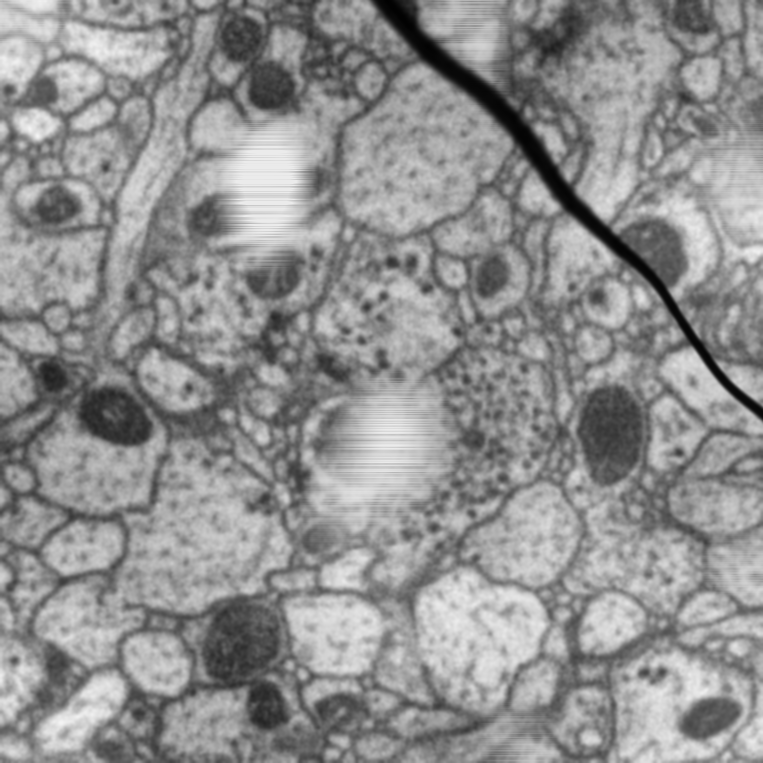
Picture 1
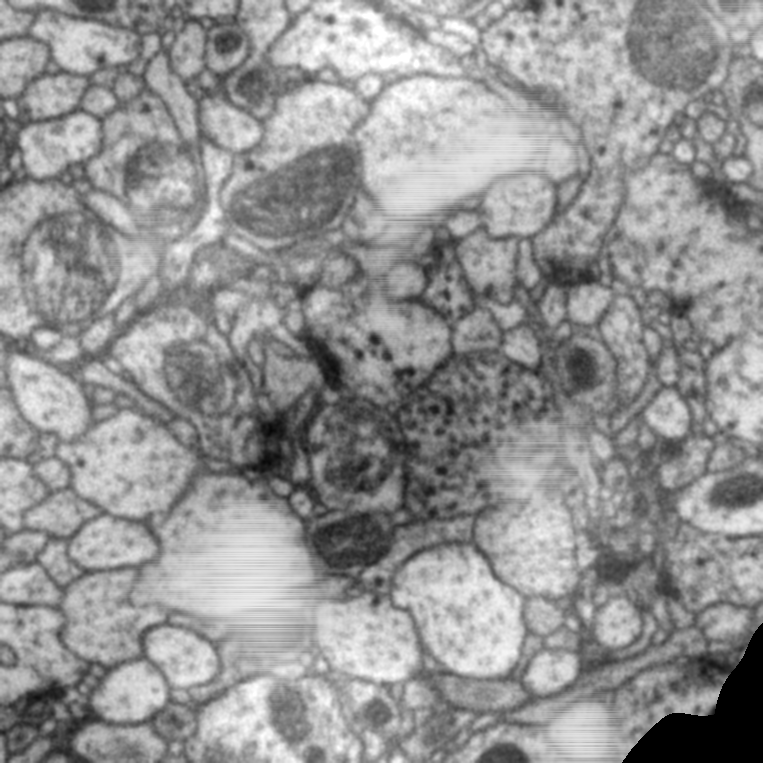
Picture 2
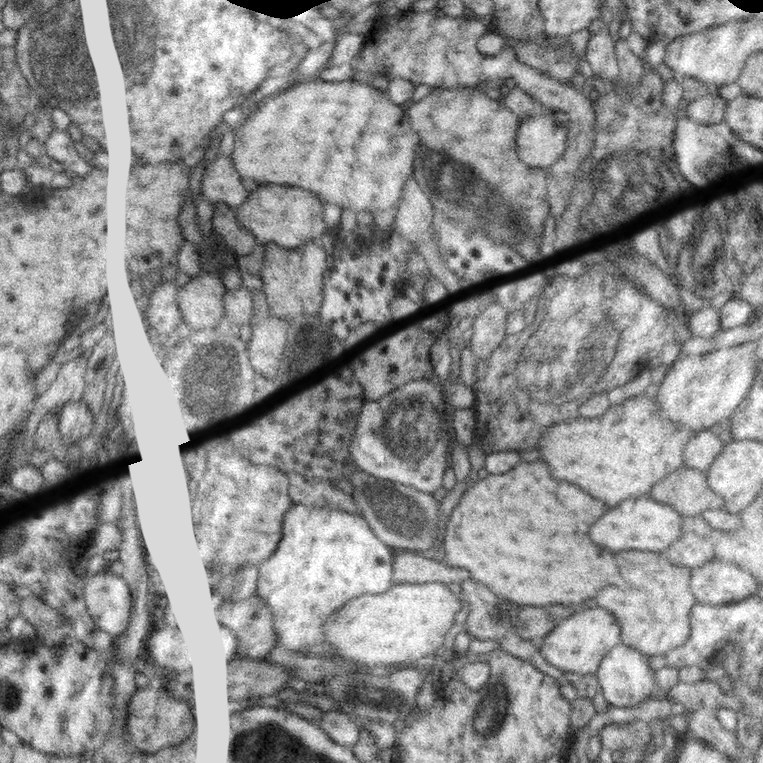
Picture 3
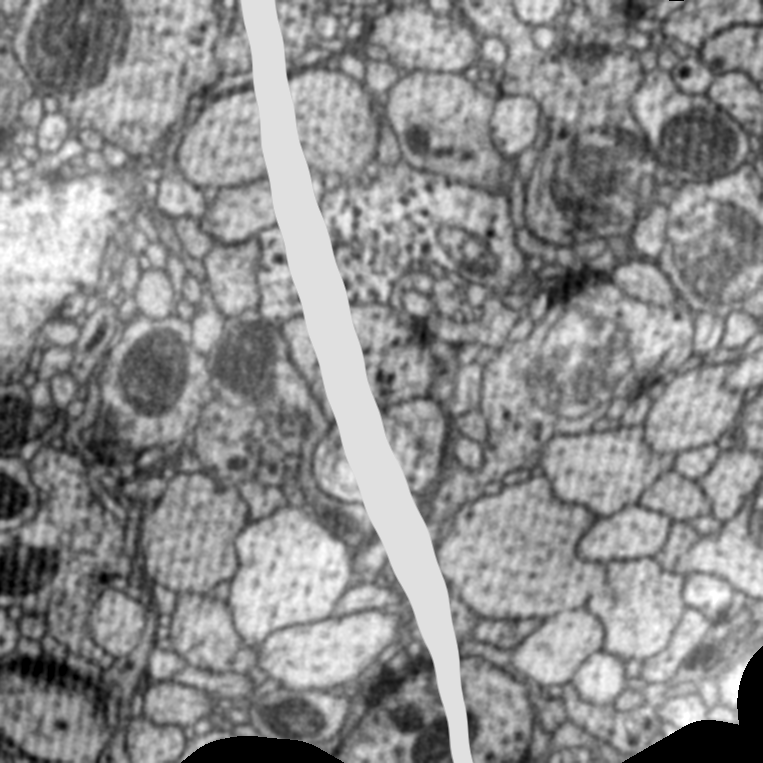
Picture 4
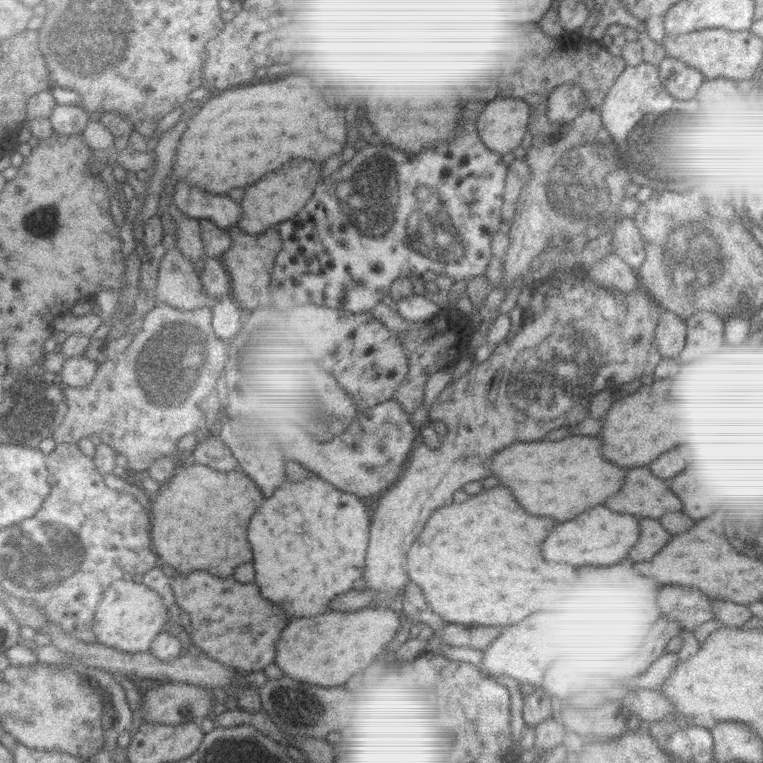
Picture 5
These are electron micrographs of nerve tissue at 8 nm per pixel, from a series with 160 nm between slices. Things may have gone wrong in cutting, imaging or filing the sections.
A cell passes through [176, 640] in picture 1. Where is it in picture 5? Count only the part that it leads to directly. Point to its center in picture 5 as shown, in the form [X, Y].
[524, 651]

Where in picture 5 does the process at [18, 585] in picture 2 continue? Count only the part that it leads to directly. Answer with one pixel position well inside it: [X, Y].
[690, 608]

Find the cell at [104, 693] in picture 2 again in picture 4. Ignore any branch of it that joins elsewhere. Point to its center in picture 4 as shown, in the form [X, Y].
[599, 678]

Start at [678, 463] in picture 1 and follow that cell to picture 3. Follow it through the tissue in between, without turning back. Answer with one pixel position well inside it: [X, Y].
[75, 421]

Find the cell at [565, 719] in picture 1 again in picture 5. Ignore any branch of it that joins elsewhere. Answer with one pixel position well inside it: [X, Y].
[152, 745]

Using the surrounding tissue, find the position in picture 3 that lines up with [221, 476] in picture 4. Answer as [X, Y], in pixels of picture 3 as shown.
[255, 444]

